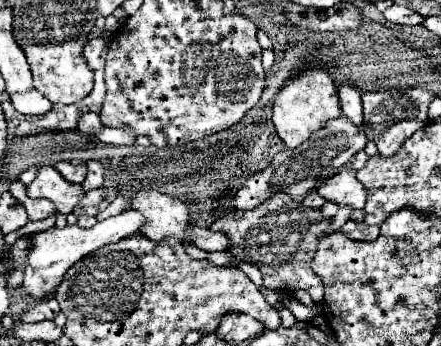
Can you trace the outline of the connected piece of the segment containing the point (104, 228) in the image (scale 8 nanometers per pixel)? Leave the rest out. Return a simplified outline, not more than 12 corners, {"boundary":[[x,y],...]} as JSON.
{"boundary":[[134,210],[32,236],[26,294],[50,296],[88,252],[140,232]]}

